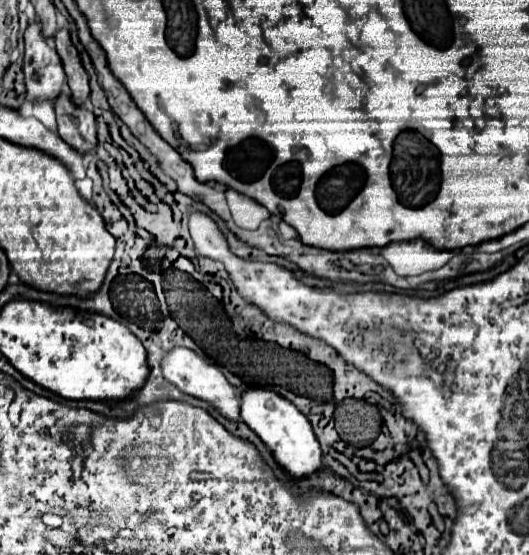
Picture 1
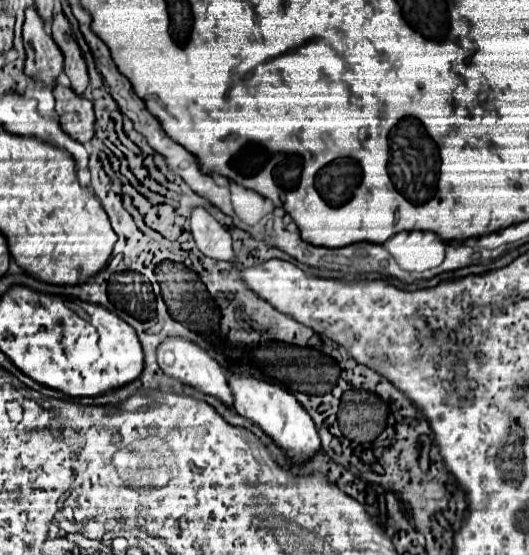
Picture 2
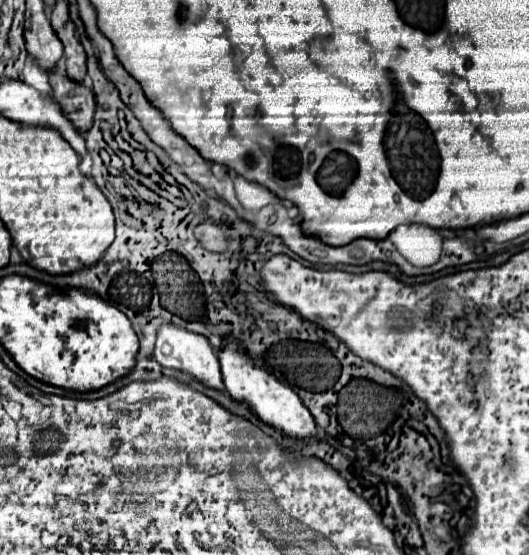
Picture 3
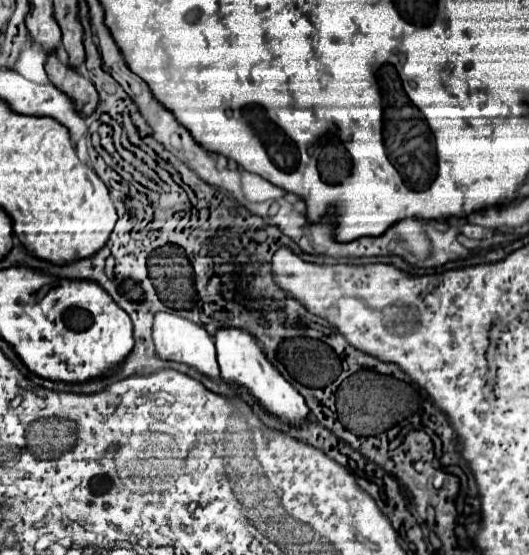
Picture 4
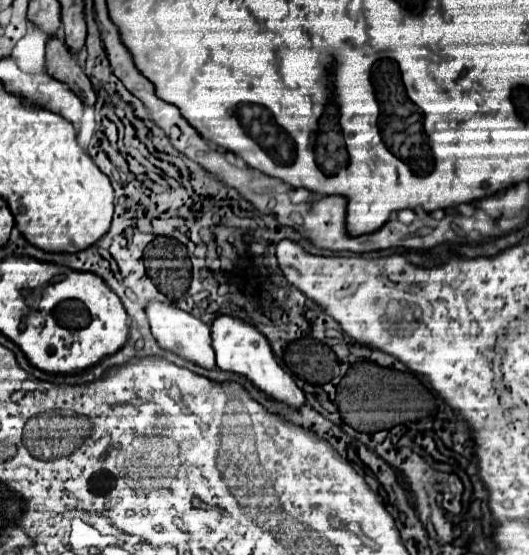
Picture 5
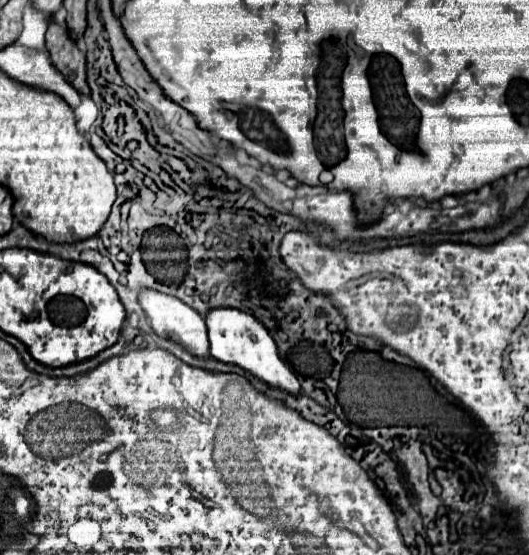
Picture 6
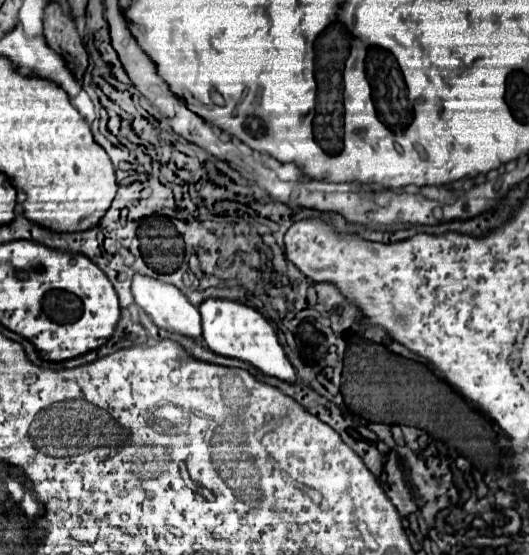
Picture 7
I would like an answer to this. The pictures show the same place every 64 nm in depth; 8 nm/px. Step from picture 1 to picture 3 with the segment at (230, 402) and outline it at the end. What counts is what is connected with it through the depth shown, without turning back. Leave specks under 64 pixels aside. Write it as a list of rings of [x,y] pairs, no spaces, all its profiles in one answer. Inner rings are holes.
[[[162,322],[162,326],[158,328],[156,334],[156,350],[154,350],[154,358],[166,366],[166,368],[178,368],[184,370],[188,374],[192,374],[194,378],[198,378],[200,382],[204,382],[210,388],[218,388],[224,390],[222,384],[222,374],[220,374],[220,362],[218,356],[210,344],[210,340],[202,334],[196,334],[192,330],[186,330],[182,326],[170,324],[170,322]]]

